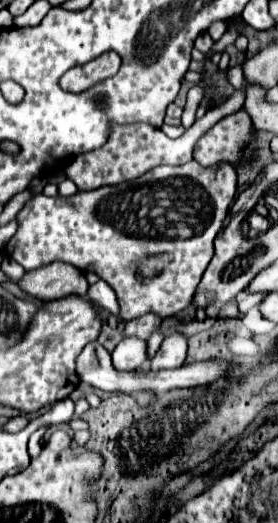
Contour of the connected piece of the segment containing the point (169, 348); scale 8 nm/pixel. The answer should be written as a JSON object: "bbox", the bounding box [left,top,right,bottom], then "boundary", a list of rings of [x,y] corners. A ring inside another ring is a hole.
{"bbox":[152,334,188,370],"boundary":[[[170,334],[164,338],[160,350],[152,358],[152,370],[162,370],[162,368],[178,368],[186,360],[186,350],[188,350],[188,338],[184,334]]]}

